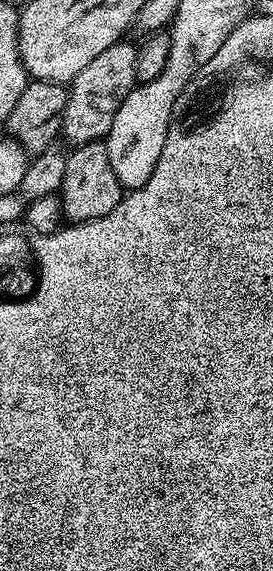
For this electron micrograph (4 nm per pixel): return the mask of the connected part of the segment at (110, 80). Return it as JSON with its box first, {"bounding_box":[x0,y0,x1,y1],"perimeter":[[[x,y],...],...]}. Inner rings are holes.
{"bounding_box":[62,42,138,145],"perimeter":[[[119,42],[108,46],[97,58],[92,58],[80,74],[70,81],[68,91],[70,97],[62,119],[63,137],[71,140],[71,145],[87,144],[93,140],[102,140],[108,130],[112,130],[112,118],[116,118],[116,110],[120,110],[120,102],[128,98],[128,94],[136,87],[138,80],[138,48],[135,45]]]}

